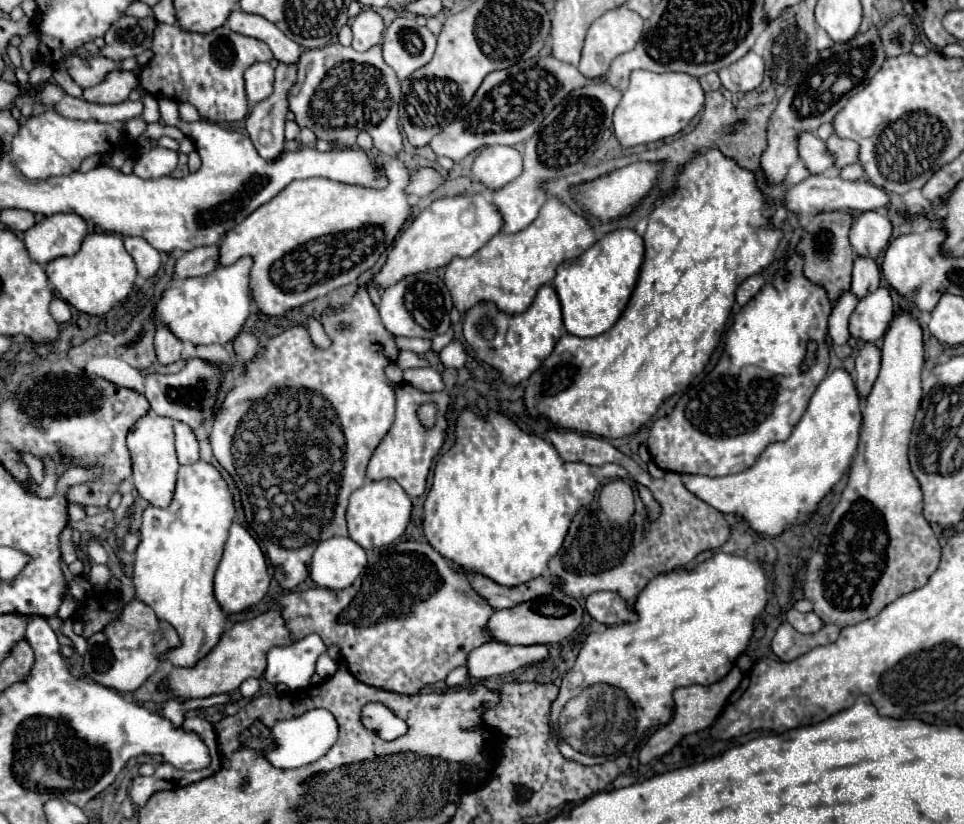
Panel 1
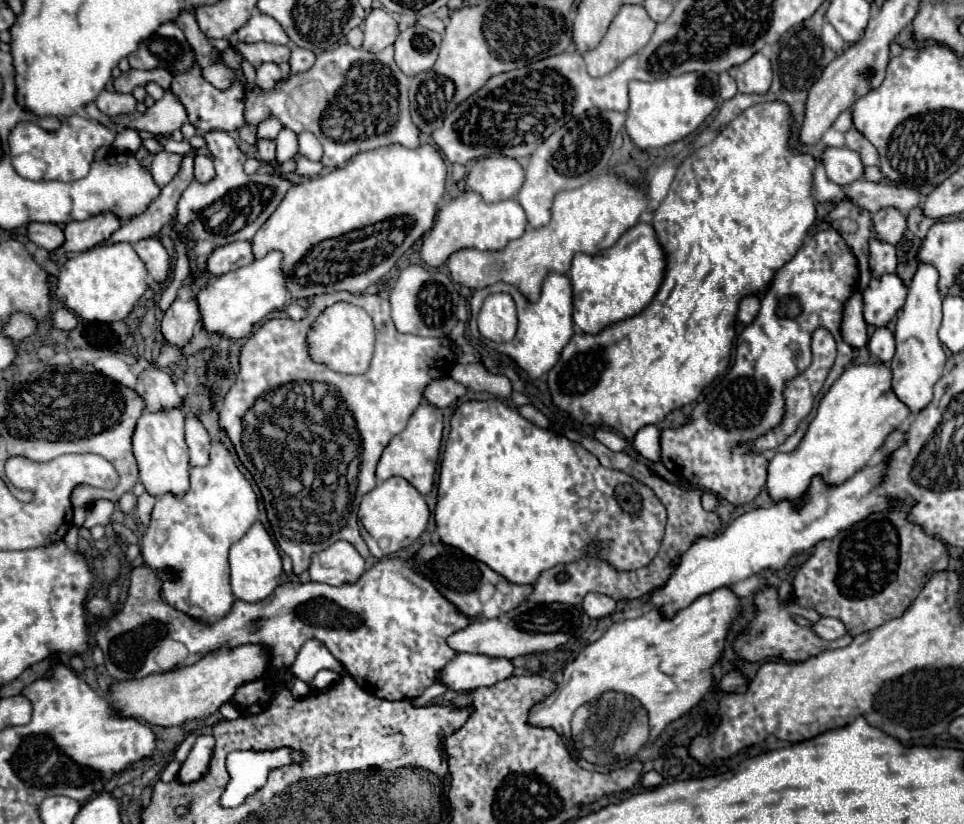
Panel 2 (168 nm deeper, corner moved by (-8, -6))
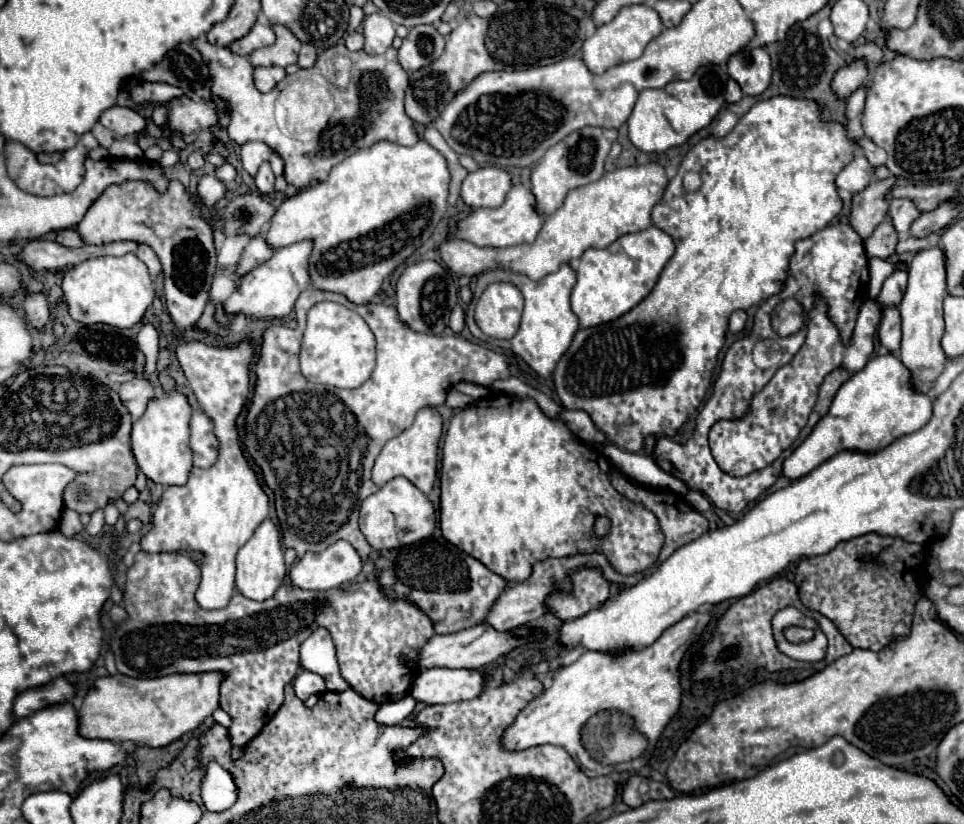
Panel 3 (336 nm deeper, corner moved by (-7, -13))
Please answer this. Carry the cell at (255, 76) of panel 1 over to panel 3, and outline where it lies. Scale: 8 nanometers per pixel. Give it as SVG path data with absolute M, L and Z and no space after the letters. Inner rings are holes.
M259 66L259 68L255 68L253 78L255 78L255 86L261 92L269 92L279 80L285 78L285 70L283 68L277 68L277 66L267 66L267 68Z

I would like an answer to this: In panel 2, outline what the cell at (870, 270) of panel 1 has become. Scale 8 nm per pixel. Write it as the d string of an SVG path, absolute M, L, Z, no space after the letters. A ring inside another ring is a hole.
M878 237L870 239L870 269L874 277L880 277L884 273L894 273L896 271L896 245L880 241Z

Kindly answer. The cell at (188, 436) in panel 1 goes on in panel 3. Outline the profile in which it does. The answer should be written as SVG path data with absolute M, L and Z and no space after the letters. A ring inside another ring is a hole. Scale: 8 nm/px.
M193 412L191 416L191 450L193 450L193 466L211 468L217 460L219 444L213 434L213 424L205 416L205 412Z

